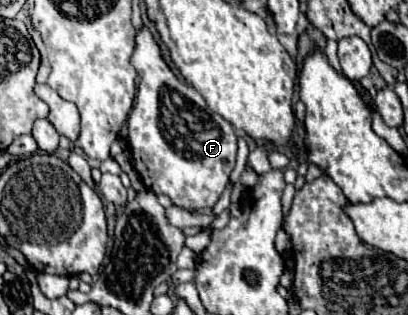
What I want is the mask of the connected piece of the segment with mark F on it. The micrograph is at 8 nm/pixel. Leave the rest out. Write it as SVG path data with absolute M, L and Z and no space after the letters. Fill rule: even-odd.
M141 30L137 34L137 46L131 58L131 64L139 72L139 88L137 96L133 100L133 108L129 114L129 146L133 154L133 168L141 176L141 182L147 190L153 194L165 194L173 200L175 206L181 206L185 210L205 210L213 208L223 194L229 176L235 168L235 156L237 156L237 136L233 126L213 112L203 96L193 88L181 82L171 68L161 58L161 50L149 30Z

